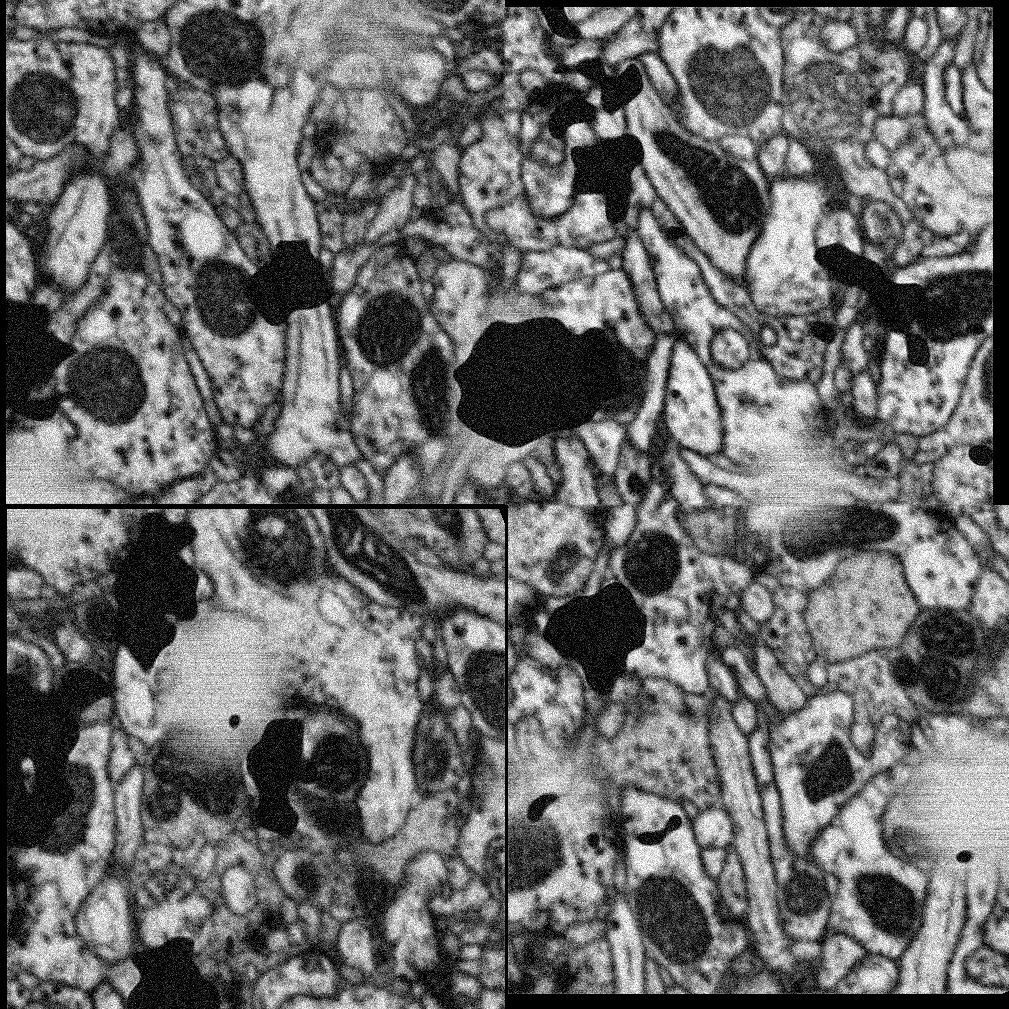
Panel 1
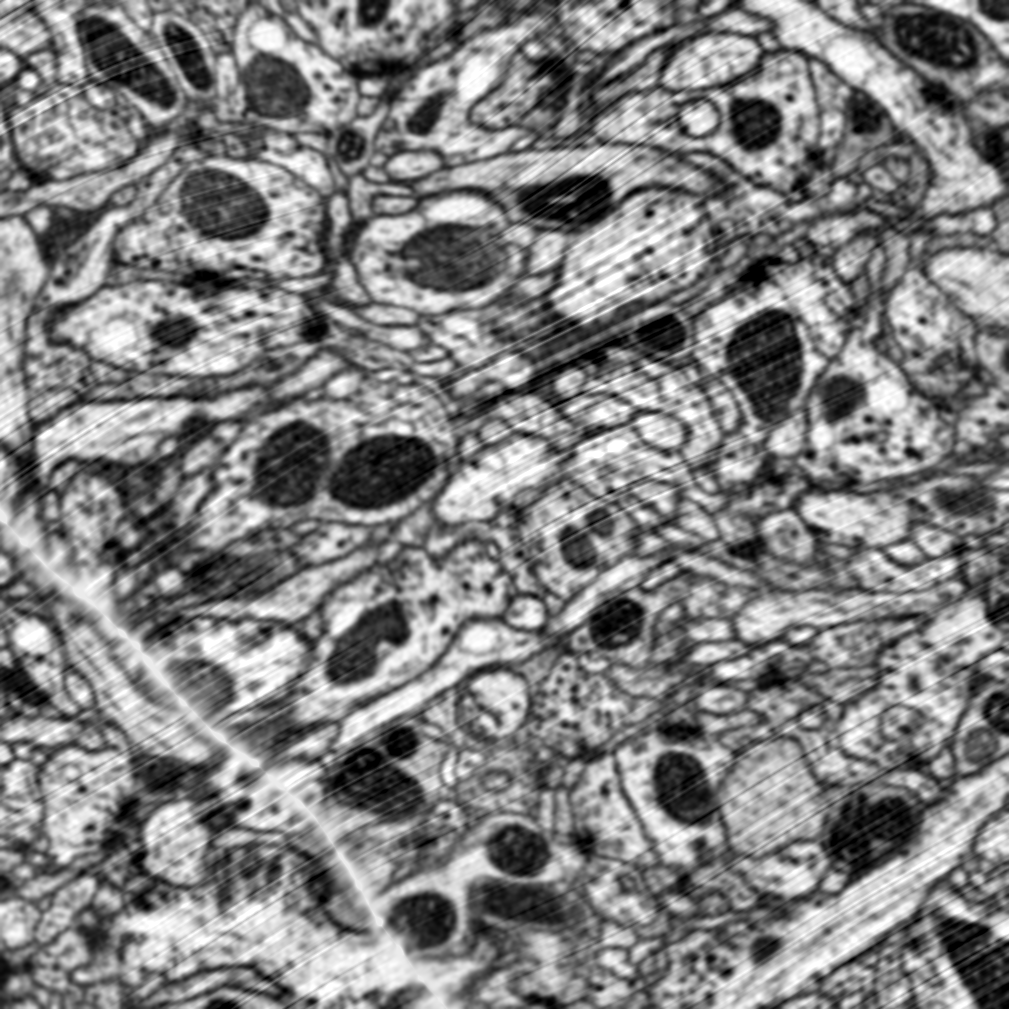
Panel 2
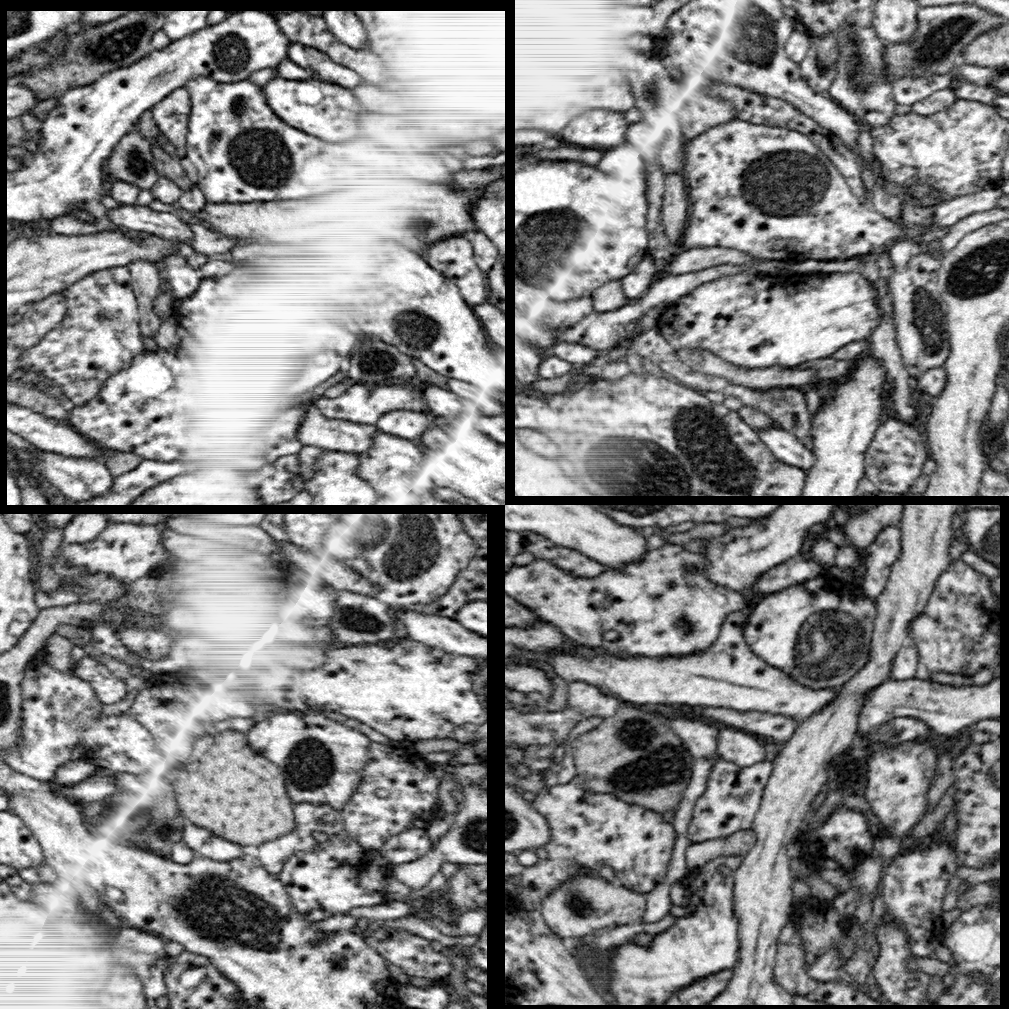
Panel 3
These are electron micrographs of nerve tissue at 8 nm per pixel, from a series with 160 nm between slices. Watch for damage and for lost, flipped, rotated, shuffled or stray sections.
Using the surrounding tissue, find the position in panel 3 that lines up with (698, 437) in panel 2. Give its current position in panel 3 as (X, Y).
(330, 438)

